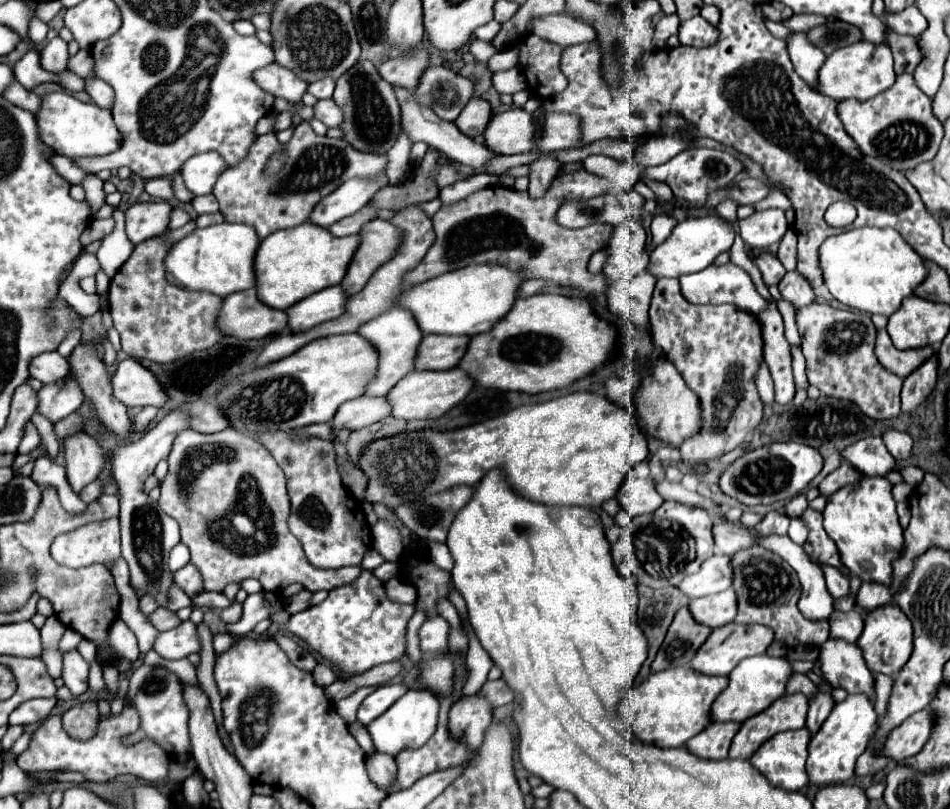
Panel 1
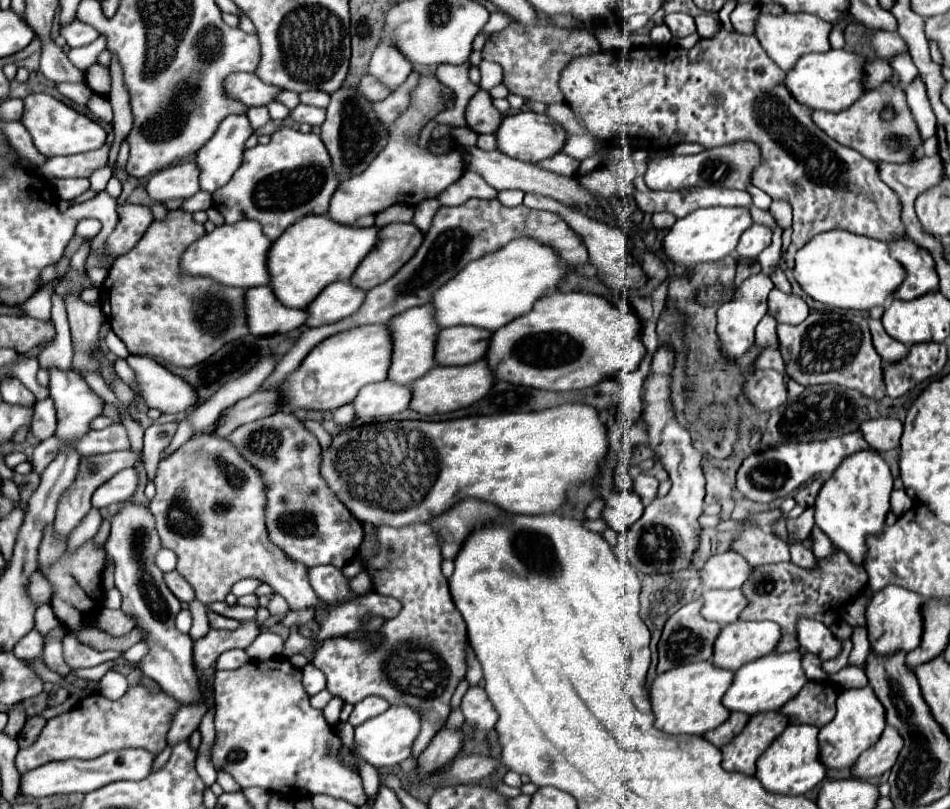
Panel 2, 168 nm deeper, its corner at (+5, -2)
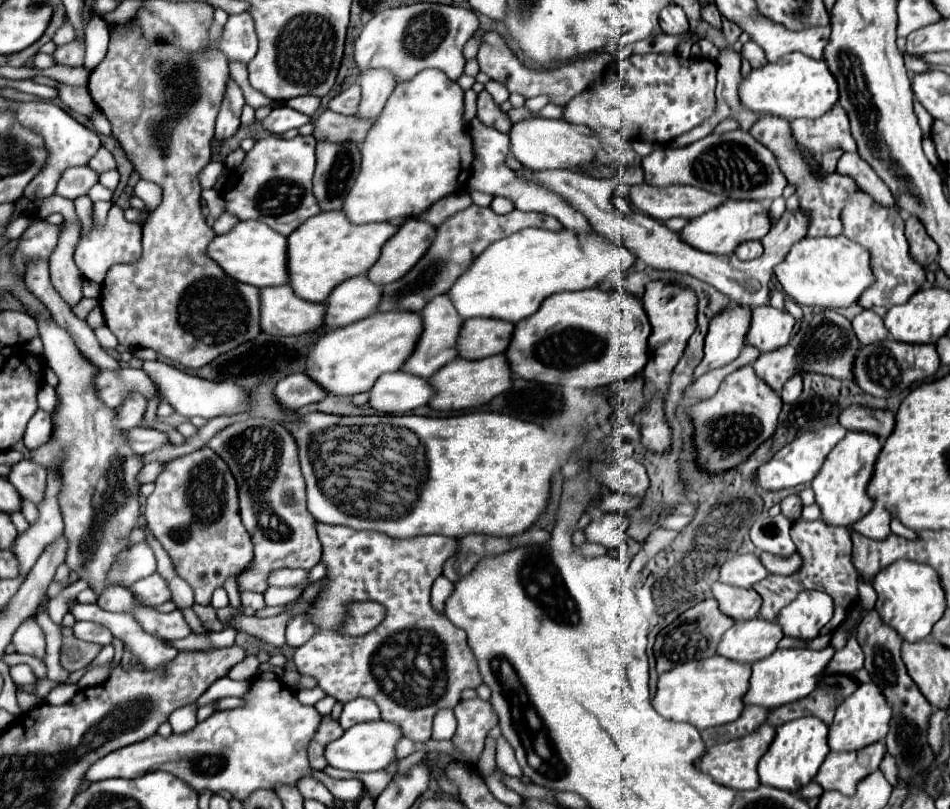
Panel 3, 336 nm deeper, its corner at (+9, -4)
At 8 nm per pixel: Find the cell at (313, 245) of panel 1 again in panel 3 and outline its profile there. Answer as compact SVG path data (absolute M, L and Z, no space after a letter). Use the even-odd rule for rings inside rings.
M342 211L310 217L288 237L288 271L294 293L306 301L324 303L336 285L356 275L366 275L368 269L378 261L382 245L396 231L398 225L392 223L354 225Z

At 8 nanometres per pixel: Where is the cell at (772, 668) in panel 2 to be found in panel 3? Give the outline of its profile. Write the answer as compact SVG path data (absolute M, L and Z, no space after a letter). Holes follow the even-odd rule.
M832 645L814 651L814 649L802 649L802 647L794 647L794 649L776 649L770 657L758 661L752 665L752 677L750 677L750 689L744 697L746 705L762 705L768 709L786 705L786 703L794 703L798 699L808 697L818 681L824 677L826 665L830 663L832 655L836 653L836 649Z

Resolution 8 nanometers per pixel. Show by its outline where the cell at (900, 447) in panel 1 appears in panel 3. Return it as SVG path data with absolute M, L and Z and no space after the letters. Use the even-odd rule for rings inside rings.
M850 405L850 409L844 409L838 415L838 423L848 431L872 431L880 439L886 439L894 429L894 413L886 409Z

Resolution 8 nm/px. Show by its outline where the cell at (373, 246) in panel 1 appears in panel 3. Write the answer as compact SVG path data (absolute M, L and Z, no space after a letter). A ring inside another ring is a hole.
M406 219L400 231L382 247L382 255L368 271L368 279L378 285L388 285L404 277L418 257L426 253L430 241L434 241L436 227L422 219Z

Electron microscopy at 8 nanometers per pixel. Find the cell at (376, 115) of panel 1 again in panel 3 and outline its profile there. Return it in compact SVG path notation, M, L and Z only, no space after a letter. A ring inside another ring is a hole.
M318 143L316 145L316 171L314 171L314 197L322 211L342 209L360 169L358 145L344 143Z

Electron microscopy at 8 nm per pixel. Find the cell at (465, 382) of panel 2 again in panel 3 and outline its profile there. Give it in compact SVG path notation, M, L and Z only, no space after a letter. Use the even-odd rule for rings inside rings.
M492 355L486 359L454 359L452 363L444 365L436 375L430 377L430 383L436 389L436 395L430 401L430 407L438 411L458 411L458 409L474 409L488 401L492 401L498 393L510 389L514 373L510 373L510 365L506 365L506 355Z

